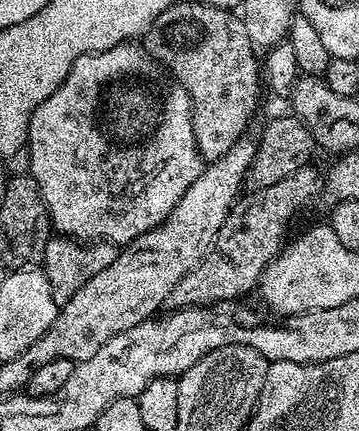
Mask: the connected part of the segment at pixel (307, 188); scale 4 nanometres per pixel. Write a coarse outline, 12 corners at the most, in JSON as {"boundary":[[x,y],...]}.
{"boundary":[[306,164],[243,194],[173,311],[253,292],[290,221],[321,194]]}

